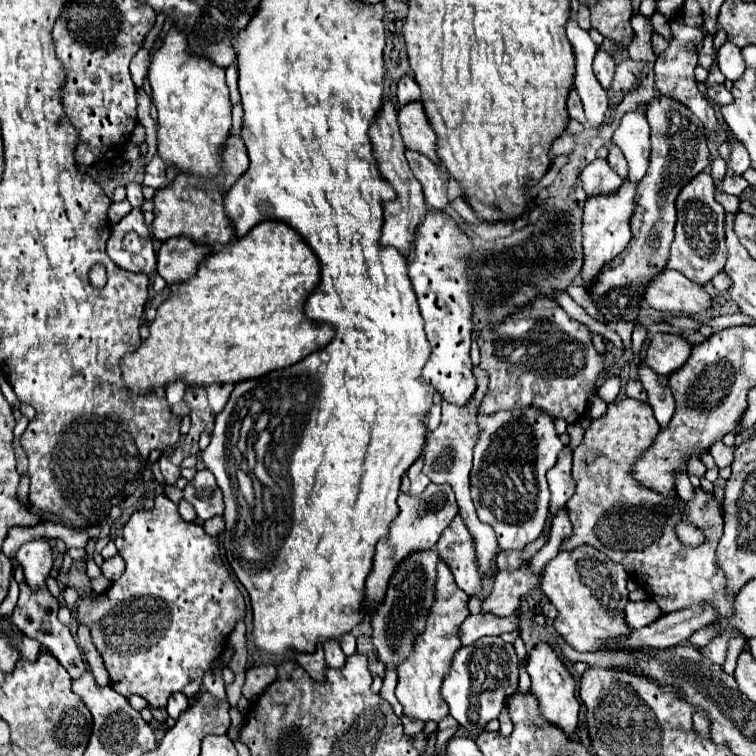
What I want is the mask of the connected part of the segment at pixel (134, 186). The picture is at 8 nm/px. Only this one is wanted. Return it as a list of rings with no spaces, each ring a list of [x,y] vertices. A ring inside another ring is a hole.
[[[131,182],[131,184],[127,184],[127,200],[129,200],[129,204],[133,206],[133,208],[141,208],[141,204],[143,204],[143,192],[141,192],[141,184],[137,184],[137,182]]]

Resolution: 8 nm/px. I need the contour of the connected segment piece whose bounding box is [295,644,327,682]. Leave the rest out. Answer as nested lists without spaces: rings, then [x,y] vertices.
[[[321,644],[317,646],[317,650],[313,654],[295,654],[295,658],[297,658],[297,662],[305,668],[305,672],[313,680],[325,682],[325,668],[327,668],[327,664],[323,660],[323,648],[321,648]]]

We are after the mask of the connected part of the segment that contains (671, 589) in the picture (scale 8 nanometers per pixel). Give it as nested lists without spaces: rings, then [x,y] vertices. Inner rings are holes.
[[[632,398],[608,404],[607,414],[591,422],[583,442],[573,452],[573,478],[577,490],[567,502],[573,536],[567,538],[561,548],[591,544],[613,562],[623,564],[625,570],[627,564],[633,564],[635,580],[643,580],[641,588],[657,602],[663,614],[707,602],[715,606],[717,622],[723,622],[735,616],[733,606],[727,606],[731,600],[735,602],[735,596],[727,592],[727,580],[715,556],[723,532],[723,502],[701,486],[695,488],[693,500],[687,502],[679,496],[661,496],[657,490],[633,478],[633,464],[651,448],[657,432],[659,424],[651,406]],[[681,520],[691,520],[693,526],[705,534],[701,546],[689,548],[677,540],[675,528]]]

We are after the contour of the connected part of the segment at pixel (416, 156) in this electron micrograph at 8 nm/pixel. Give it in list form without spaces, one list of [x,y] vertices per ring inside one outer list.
[[[405,152],[411,172],[415,174],[415,178],[421,182],[423,186],[423,194],[425,194],[425,202],[429,206],[435,206],[439,210],[443,210],[449,200],[447,200],[447,182],[449,182],[449,174],[441,168],[437,168],[429,158],[425,158],[419,152]]]

